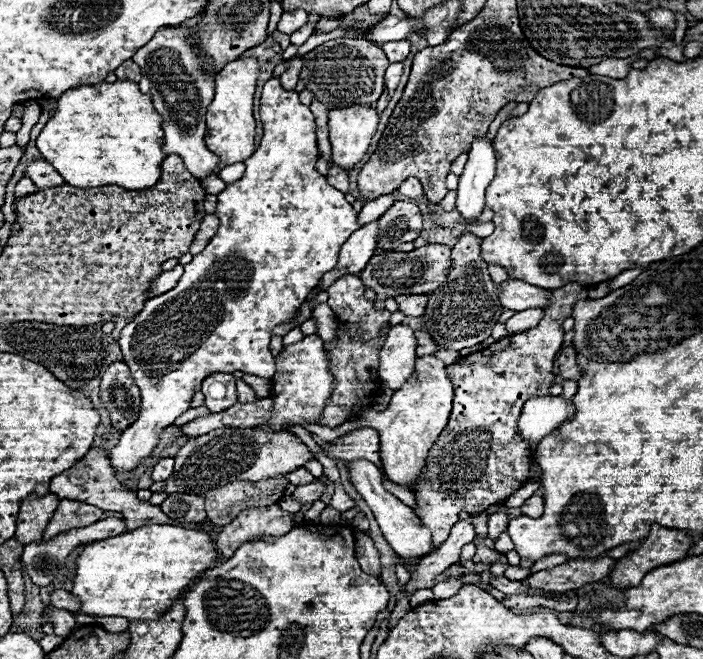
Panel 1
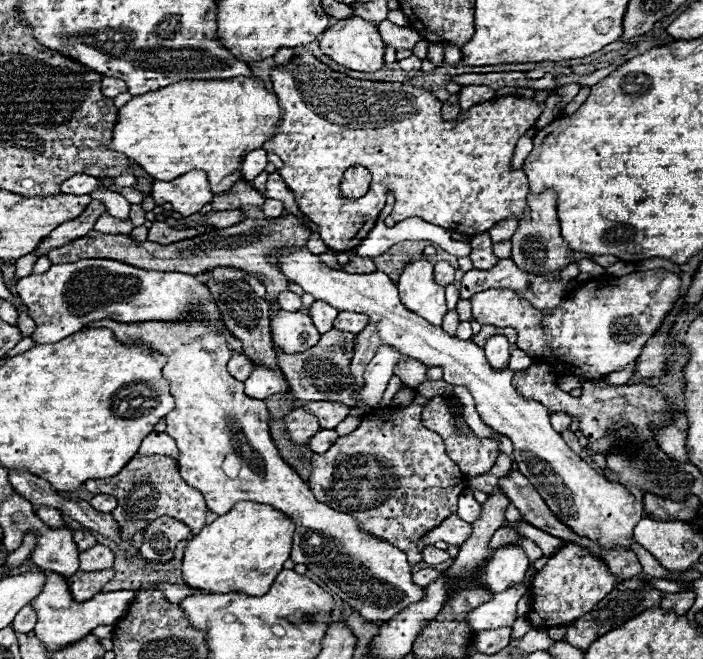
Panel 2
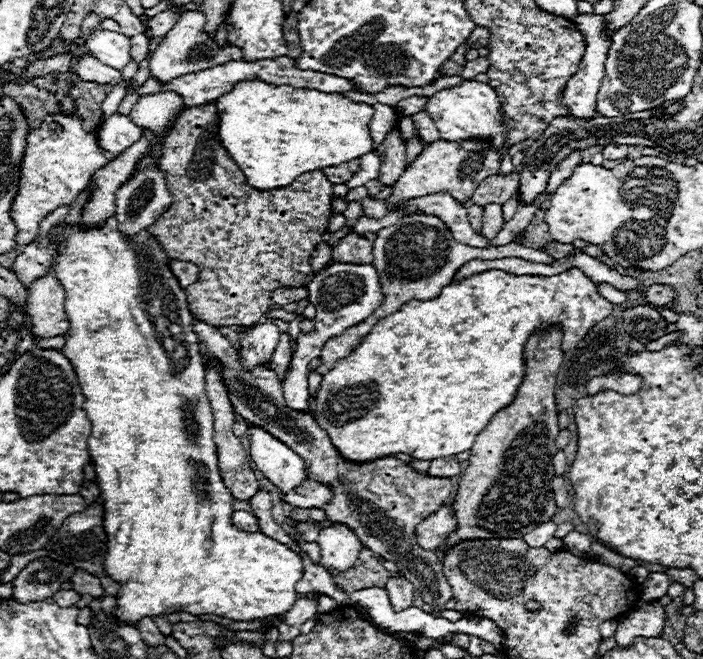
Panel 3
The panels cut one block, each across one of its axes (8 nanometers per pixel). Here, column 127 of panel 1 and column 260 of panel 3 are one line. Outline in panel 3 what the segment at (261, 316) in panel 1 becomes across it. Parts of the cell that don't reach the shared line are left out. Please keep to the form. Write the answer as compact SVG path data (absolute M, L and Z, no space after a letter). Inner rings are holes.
M272 322L244 328L242 336L240 336L240 344L242 344L240 356L242 356L244 364L248 368L254 368L256 364L268 366L272 352L278 344L278 338L280 338L278 326ZM248 424L250 428L250 456L256 468L268 478L282 494L296 490L304 480L304 460L286 444L270 436L266 430Z

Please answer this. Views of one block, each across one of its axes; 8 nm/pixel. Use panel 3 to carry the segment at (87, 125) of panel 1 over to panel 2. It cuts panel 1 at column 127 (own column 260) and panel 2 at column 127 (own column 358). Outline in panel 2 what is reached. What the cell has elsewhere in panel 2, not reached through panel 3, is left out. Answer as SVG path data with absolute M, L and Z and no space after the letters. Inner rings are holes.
M238 76L236 80L182 80L156 92L134 96L124 104L118 110L110 148L134 158L150 176L164 182L170 182L190 170L204 170L212 194L226 194L242 176L242 156L250 150L262 148L264 140L274 136L274 126L278 126L280 118L282 108L278 104L278 96L266 90L258 76Z

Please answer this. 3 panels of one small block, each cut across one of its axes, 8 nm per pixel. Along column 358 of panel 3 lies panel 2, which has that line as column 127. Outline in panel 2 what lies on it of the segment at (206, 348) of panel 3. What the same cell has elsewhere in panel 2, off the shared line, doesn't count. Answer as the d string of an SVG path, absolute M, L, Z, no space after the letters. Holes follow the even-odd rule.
M136 454L116 476L110 478L98 478L98 480L86 480L86 490L88 492L110 492L112 496L118 496L118 508L110 512L114 520L120 526L122 538L128 540L134 534L142 532L152 520L158 516L174 516L176 520L182 520L184 524L190 526L192 534L198 534L204 526L206 518L206 504L204 498L198 490L190 488L178 474L178 464L170 456L140 456Z

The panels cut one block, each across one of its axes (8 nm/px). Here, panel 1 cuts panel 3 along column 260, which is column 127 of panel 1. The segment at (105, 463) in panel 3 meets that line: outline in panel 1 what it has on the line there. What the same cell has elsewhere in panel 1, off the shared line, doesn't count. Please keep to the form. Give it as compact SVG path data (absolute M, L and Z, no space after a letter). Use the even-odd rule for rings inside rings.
M149 524L114 538L86 544L76 562L72 594L80 598L80 612L84 614L156 620L172 608L194 578L214 568L218 562L220 552L208 532L172 524L168 524L168 528Z

